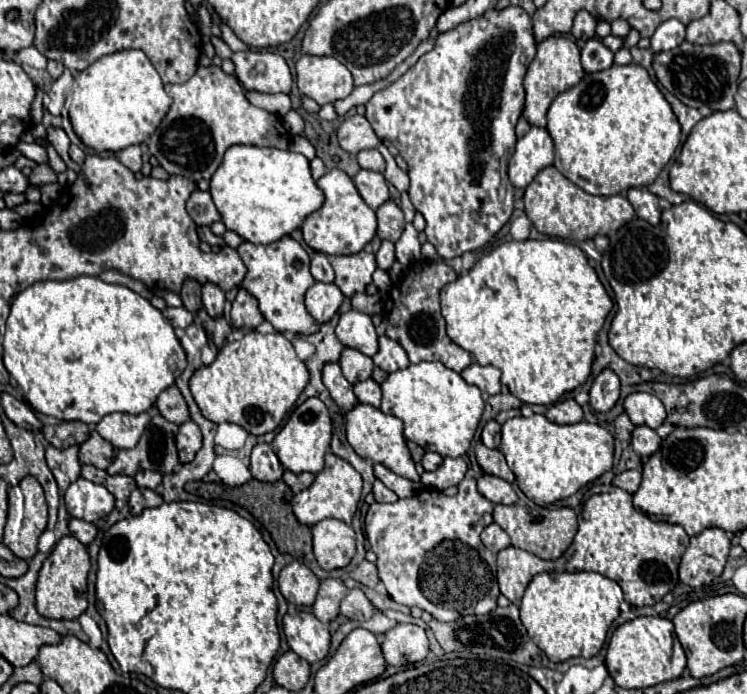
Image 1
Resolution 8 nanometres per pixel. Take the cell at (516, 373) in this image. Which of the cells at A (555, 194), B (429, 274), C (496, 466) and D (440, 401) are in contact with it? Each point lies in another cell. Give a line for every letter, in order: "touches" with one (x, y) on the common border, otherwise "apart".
A: touches (562, 239)
B: touches (446, 324)
C: apart
D: apart

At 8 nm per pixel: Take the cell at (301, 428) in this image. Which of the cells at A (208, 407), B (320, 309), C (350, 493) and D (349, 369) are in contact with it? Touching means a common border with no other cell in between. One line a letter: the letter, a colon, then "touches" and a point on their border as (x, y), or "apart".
A: touches (289, 411)
B: apart
C: touches (324, 461)
D: apart

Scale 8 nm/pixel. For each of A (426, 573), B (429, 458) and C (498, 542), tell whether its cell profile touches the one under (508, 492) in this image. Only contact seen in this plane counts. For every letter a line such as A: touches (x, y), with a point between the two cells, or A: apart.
A: touches (482, 494)
B: apart
C: apart

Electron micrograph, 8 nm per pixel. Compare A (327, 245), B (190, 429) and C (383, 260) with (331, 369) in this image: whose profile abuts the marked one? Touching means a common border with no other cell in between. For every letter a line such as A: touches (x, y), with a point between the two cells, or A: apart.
A: apart
B: apart
C: apart

